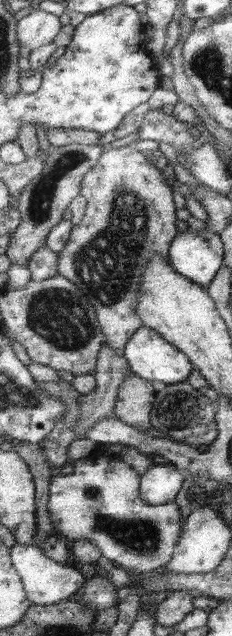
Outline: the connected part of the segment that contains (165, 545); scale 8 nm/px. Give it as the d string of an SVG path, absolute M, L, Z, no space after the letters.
M103 448L72 462L69 474L60 473L51 479L48 508L56 533L69 542L93 540L107 559L125 571L147 573L159 567L167 568L187 522L181 521L181 509L175 503L149 505L143 501L141 480L137 469L123 461L120 454L107 455Z

